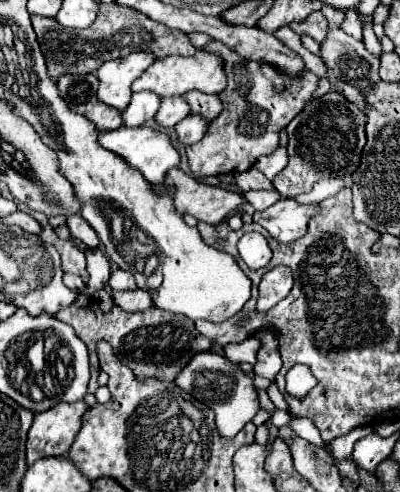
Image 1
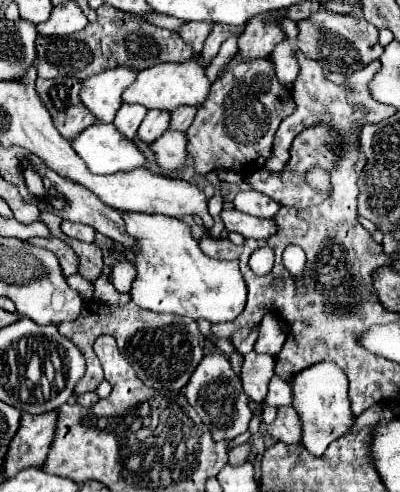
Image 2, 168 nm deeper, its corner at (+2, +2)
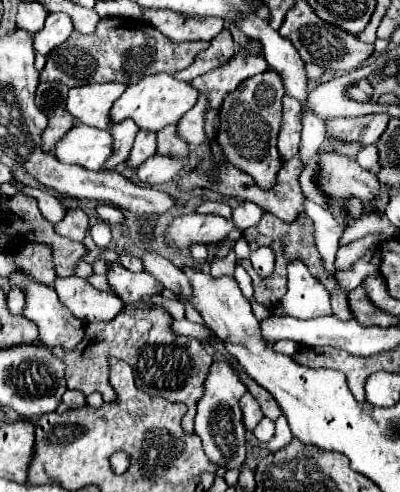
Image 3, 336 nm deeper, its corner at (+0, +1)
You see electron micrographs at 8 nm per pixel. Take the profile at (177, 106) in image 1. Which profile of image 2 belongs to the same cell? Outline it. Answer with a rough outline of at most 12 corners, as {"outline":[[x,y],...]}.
{"outline":[[152,109],[138,127],[138,139],[154,143],[168,129],[168,113]]}

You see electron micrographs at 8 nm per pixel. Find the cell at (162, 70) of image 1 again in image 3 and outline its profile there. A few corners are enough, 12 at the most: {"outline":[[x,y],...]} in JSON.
{"outline":[[152,74],[114,102],[112,122],[158,132],[198,100],[190,82]]}

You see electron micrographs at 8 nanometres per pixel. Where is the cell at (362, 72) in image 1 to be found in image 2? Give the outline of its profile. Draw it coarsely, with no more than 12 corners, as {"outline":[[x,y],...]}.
{"outline":[[326,13],[298,21],[298,49],[352,75],[384,51],[364,19]]}

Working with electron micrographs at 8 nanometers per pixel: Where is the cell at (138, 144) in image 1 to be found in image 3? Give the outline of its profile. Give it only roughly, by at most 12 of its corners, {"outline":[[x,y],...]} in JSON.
{"outline":[[76,124],[56,158],[100,170],[114,138],[108,130]]}

